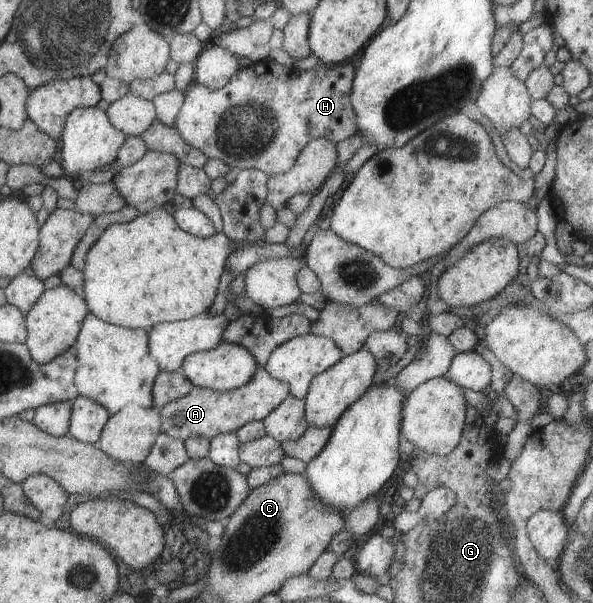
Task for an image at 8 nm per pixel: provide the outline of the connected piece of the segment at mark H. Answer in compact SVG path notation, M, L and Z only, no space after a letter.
M268 60L258 61L240 67L222 88L212 90L201 84L192 86L183 96L173 127L184 142L209 159L221 160L236 170L256 169L269 176L280 174L294 164L300 149L311 140L320 137L336 144L357 132L355 112L349 99L354 71L354 66L345 63L327 65L317 62L311 69L301 71Z

